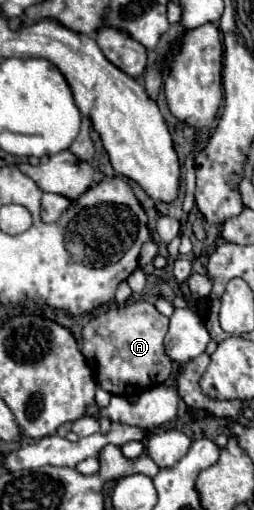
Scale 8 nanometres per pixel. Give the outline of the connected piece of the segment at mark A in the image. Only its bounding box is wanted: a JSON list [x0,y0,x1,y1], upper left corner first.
[82,301,172,397]

